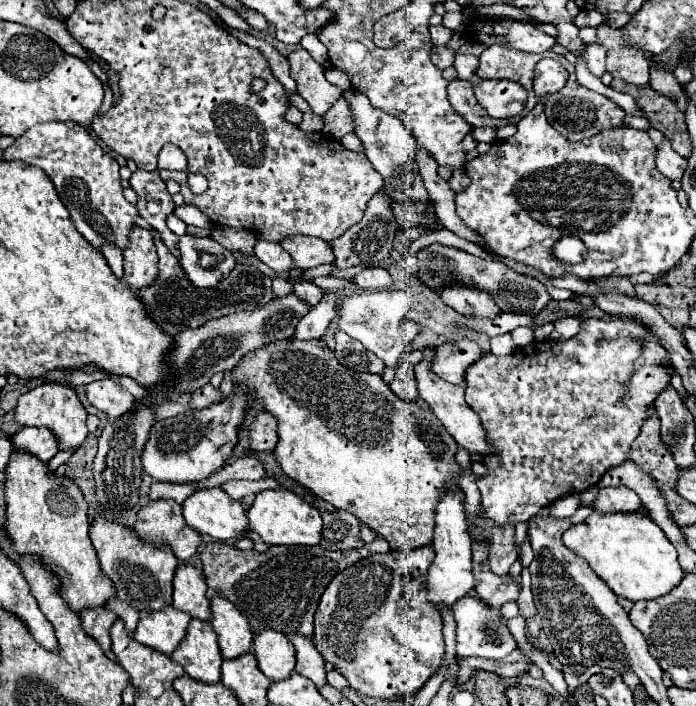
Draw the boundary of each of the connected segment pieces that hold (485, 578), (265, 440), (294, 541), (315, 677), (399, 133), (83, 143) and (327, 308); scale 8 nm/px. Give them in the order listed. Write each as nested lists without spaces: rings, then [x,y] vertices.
[[[472,543],[472,573],[474,573],[474,597],[488,607],[500,609],[508,601],[516,601],[520,587],[512,577],[496,577],[488,567],[488,549],[484,543]]]
[[[262,413],[260,417],[256,417],[250,429],[252,451],[274,451],[274,445],[278,443],[276,427],[278,427],[278,421],[270,413]]]
[[[286,489],[258,493],[252,507],[248,509],[248,519],[250,519],[250,529],[256,531],[268,545],[318,545],[320,543],[322,519],[318,509]]]
[[[288,635],[288,639],[296,647],[298,673],[308,677],[316,687],[322,687],[326,683],[326,669],[324,669],[324,659],[316,651],[314,643],[308,641],[308,637],[300,637],[300,635]]]
[[[356,89],[344,91],[342,97],[346,99],[354,115],[354,135],[360,137],[368,161],[382,175],[384,189],[388,191],[388,195],[396,201],[410,201],[410,199],[428,201],[428,191],[424,189],[422,177],[416,169],[416,139],[412,137],[412,131],[404,123],[396,121],[396,117],[372,107],[368,97]]]
[[[72,121],[40,123],[4,149],[2,159],[40,167],[54,183],[60,201],[70,211],[72,223],[88,243],[94,247],[100,247],[102,243],[114,243],[120,249],[128,247],[128,233],[134,227],[138,209],[122,195],[118,163],[92,139],[84,127]]]
[[[324,293],[322,301],[300,319],[292,339],[300,339],[300,341],[320,339],[328,323],[338,317],[338,301],[340,299],[334,293]]]

